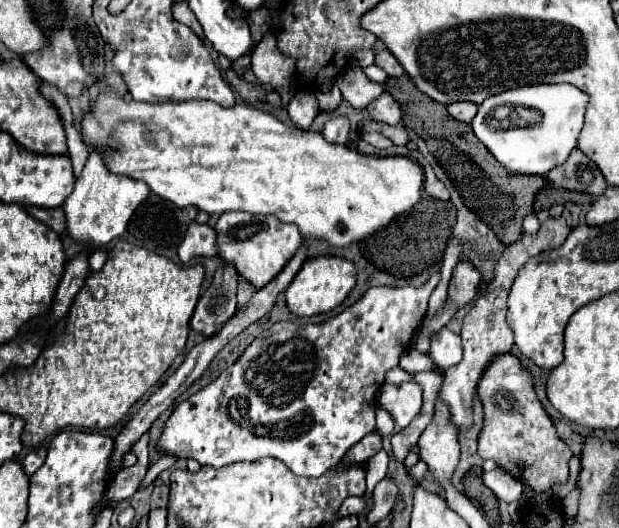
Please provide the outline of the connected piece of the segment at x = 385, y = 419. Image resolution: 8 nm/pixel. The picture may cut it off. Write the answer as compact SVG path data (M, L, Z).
M378 407L378 411L376 411L376 419L378 419L376 431L380 431L382 437L386 437L386 435L390 435L394 431L394 421L382 407Z

